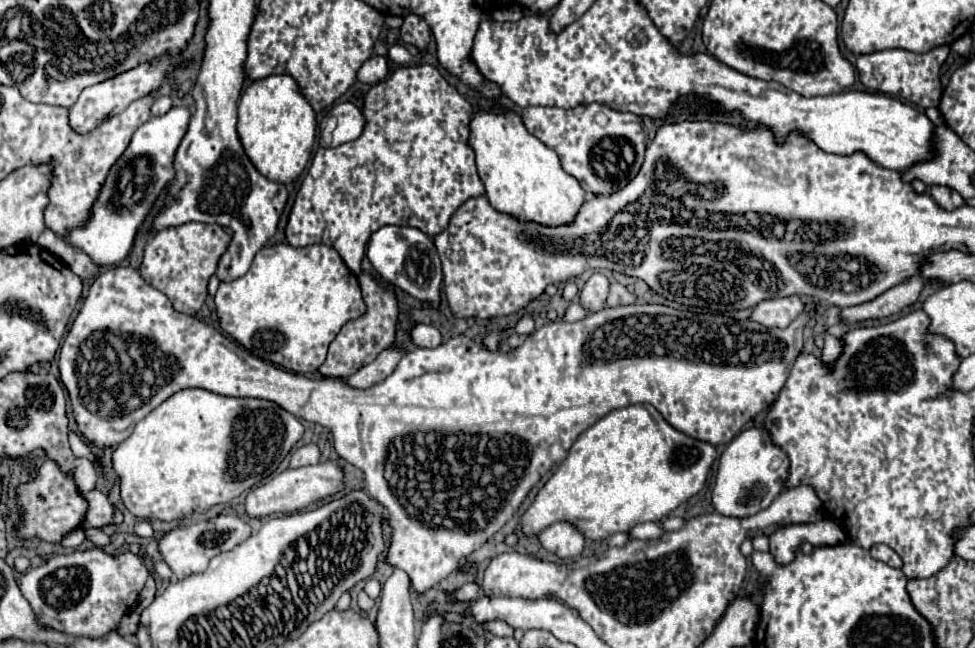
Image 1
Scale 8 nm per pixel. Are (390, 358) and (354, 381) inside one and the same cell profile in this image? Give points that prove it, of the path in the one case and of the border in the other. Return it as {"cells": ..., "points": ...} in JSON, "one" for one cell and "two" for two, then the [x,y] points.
{"cells":"one","points":[[371,368]]}

